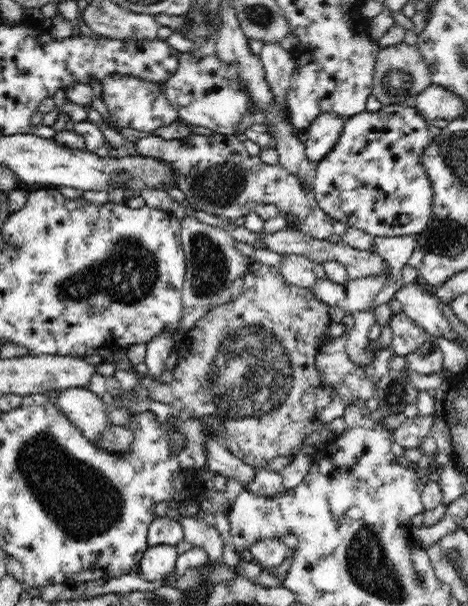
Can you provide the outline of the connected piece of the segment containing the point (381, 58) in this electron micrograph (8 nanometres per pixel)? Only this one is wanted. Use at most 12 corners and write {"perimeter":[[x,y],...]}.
{"perimeter":[[416,45],[380,47],[371,95],[400,104],[432,84]]}

